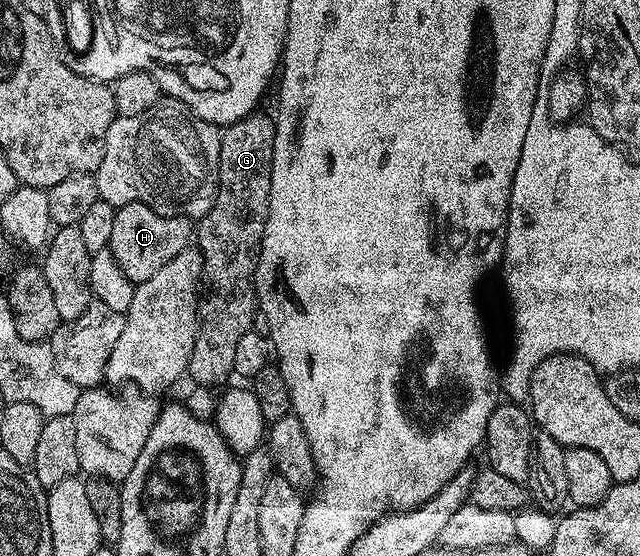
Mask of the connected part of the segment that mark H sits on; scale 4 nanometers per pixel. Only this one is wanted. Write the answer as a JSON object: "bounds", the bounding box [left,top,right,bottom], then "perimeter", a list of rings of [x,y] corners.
{"bounds":[109,203,193,283],"perimeter":[[[129,203],[116,208],[113,219],[113,233],[109,248],[117,267],[136,283],[148,281],[173,255],[188,248],[193,241],[193,225],[185,217],[166,217],[141,203]]]}

